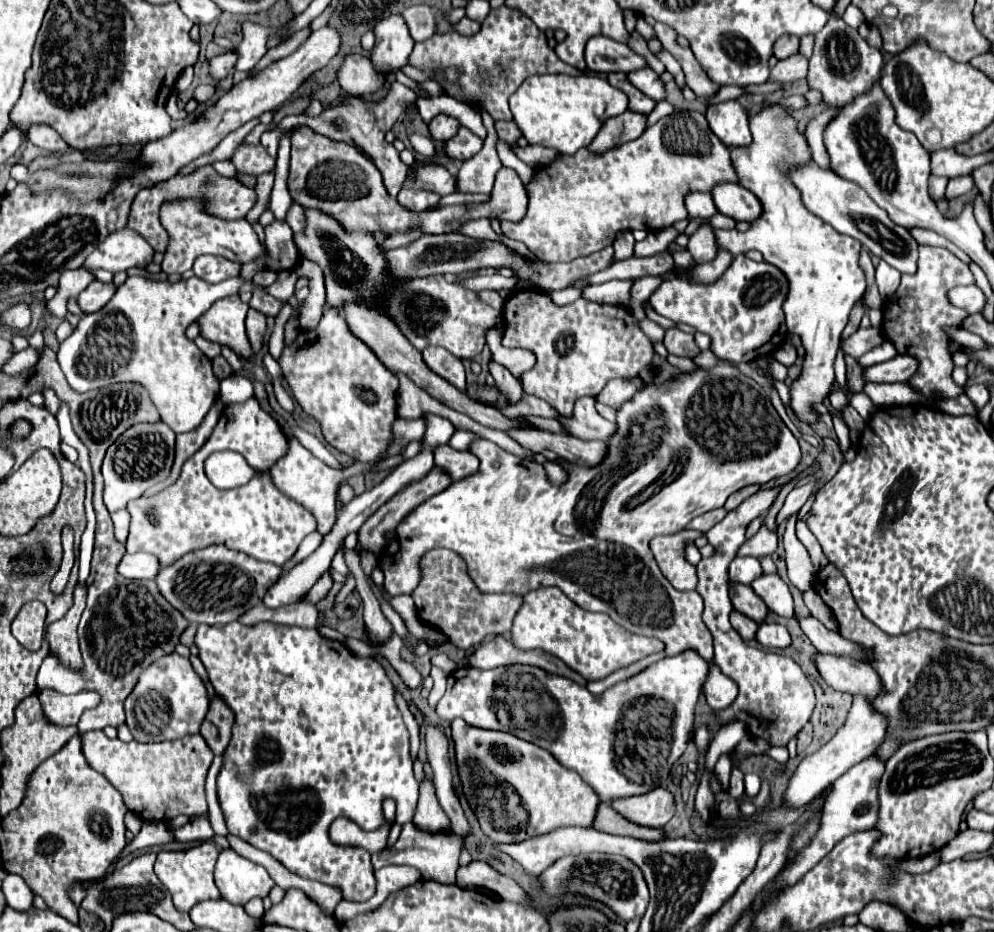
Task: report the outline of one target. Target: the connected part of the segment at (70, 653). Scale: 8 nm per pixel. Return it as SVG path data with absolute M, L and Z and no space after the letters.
M77 585L75 587L75 603L73 603L71 611L63 619L47 625L47 633L45 633L45 637L51 643L51 651L57 651L59 657L73 667L81 667L77 625L79 625L83 609L85 609L85 599L87 599L85 585Z

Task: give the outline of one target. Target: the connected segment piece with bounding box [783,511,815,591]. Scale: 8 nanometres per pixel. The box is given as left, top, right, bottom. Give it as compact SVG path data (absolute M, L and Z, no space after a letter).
M799 511L793 513L787 519L787 527L785 527L785 535L783 535L783 545L785 545L785 551L787 551L789 579L791 579L791 583L799 591L805 591L805 589L811 587L811 579L815 579L815 567L813 567L809 551L803 547L803 543L795 535L797 519L799 519Z

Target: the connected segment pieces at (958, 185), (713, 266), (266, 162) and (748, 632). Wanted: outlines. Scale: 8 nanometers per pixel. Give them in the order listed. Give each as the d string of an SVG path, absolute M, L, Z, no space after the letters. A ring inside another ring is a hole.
M955 177L947 183L947 191L945 191L945 197L947 199L953 199L953 197L959 197L959 195L965 195L969 191L975 189L975 181L973 177Z
M719 251L715 261L711 263L703 263L703 265L695 265L691 269L691 283L715 283L715 279L719 279L719 275L723 275L723 271L727 271L731 263L731 255L727 255L727 251Z
M239 145L231 161L237 167L237 171L245 175L261 175L275 169L275 159L271 159L261 145Z
M733 611L731 613L731 625L733 625L733 629L745 639L745 641L753 641L755 639L755 633L757 633L757 623L755 621L751 621L749 617L745 617L743 613L739 613L739 611Z

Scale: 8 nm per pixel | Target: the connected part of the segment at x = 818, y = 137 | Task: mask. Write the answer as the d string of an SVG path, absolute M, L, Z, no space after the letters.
M831 109L831 111L825 111L825 113L821 113L821 115L817 115L809 125L807 125L807 129L805 129L805 135L807 135L807 141L809 141L809 147L813 149L813 153L815 153L815 149L823 149L823 127L825 127L825 123L831 119L831 117L835 117L835 109Z

